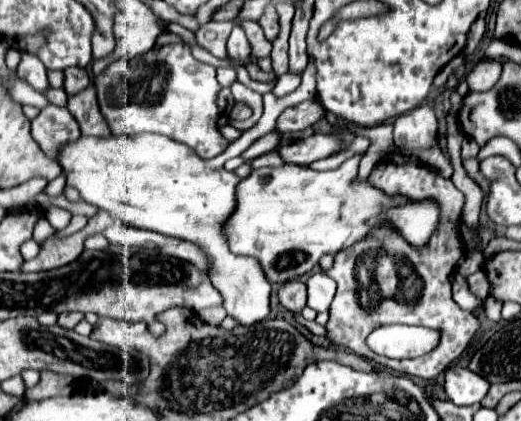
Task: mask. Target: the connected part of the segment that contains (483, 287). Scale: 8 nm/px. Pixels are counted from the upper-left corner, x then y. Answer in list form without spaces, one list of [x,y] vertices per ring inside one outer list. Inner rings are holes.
[[[478,271],[474,275],[470,275],[468,279],[468,285],[470,285],[470,291],[474,295],[478,295],[480,299],[486,299],[490,295],[490,281],[488,281],[488,275],[486,271]]]

